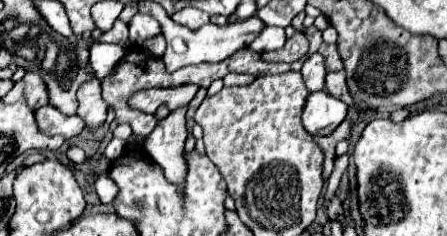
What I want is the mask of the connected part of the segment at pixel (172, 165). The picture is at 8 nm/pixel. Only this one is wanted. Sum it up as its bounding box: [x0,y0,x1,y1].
[143,105,187,185]

